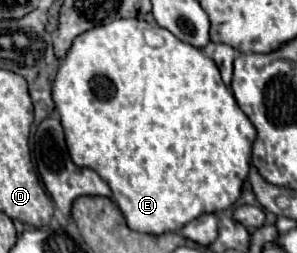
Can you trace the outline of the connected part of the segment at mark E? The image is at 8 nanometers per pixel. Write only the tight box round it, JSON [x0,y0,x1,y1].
[52,19,256,235]

